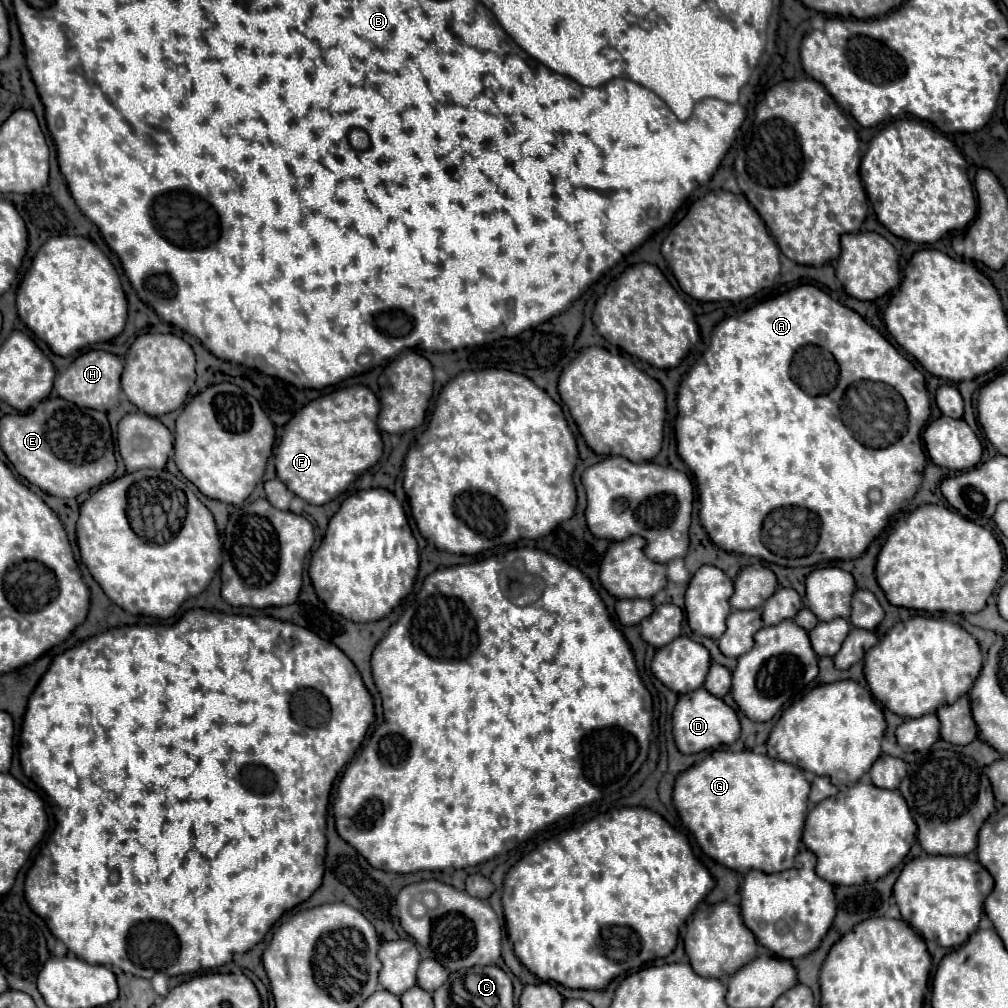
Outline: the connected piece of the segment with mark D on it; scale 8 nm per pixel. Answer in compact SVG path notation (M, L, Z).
M704 687L690 691L686 695L680 695L674 713L672 713L672 729L674 729L674 741L676 747L690 755L690 753L698 753L710 747L718 747L718 745L730 745L738 739L740 735L740 721L738 715L732 707L728 707L720 697L704 691Z

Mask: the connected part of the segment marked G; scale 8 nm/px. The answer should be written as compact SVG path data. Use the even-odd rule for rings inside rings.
M714 751L704 761L678 775L672 799L682 823L708 857L740 873L750 869L778 873L794 865L808 811L808 793L810 783L806 781L804 771L790 763L770 759L768 755L758 755L754 751Z

